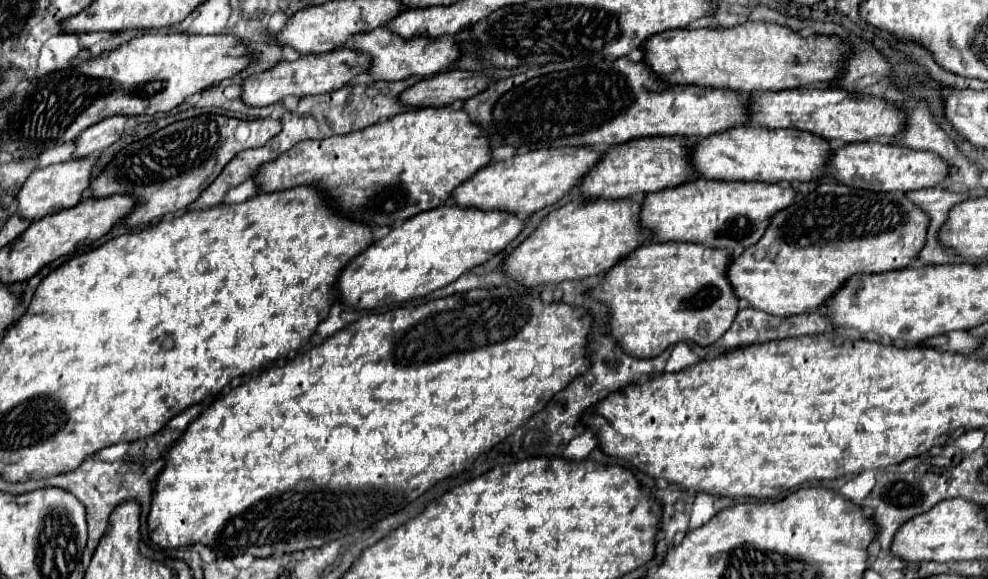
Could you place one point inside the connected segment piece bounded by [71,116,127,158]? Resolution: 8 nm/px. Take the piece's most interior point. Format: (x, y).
(96, 138)

